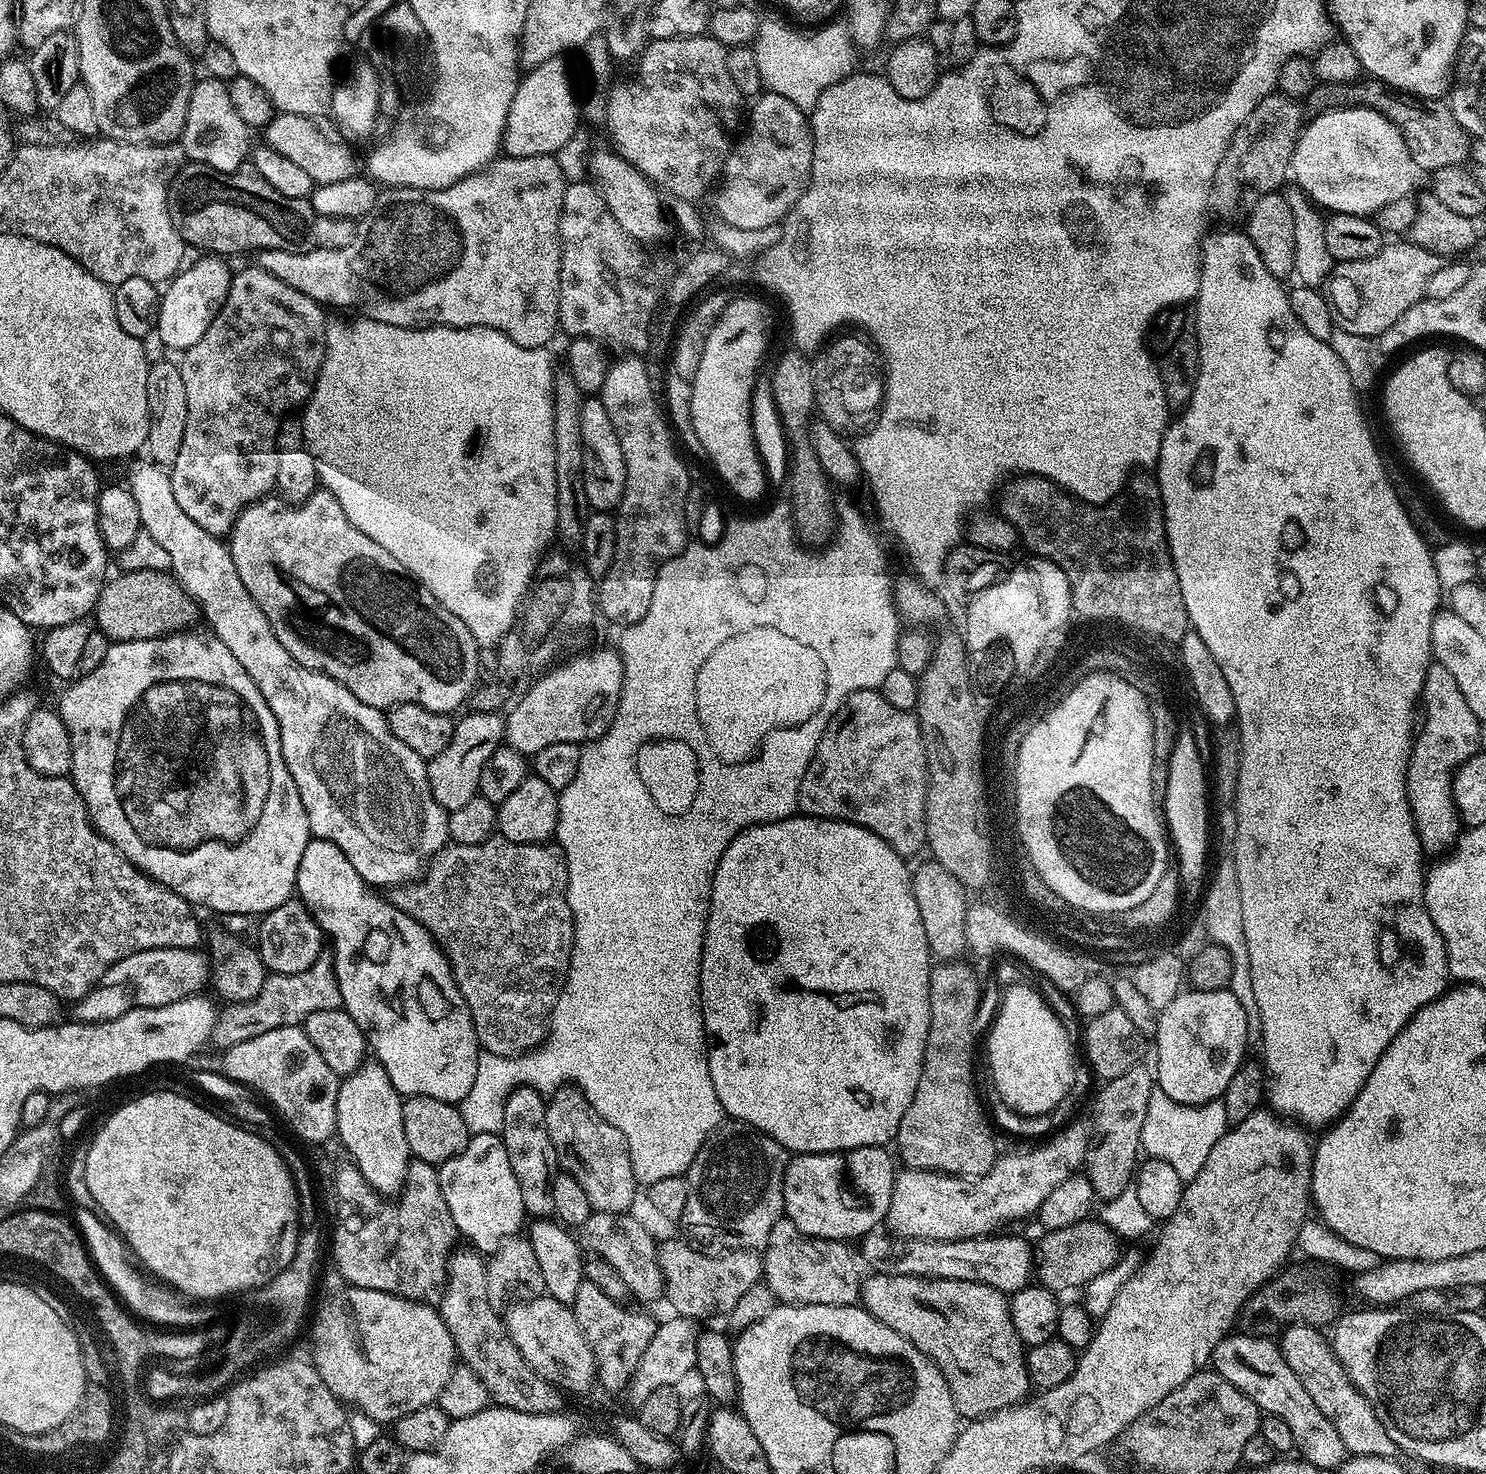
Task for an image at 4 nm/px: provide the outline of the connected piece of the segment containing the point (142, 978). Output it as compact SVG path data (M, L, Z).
M151 948L116 960L99 982L75 1005L77 1021L101 1024L122 1018L135 1008L157 1008L205 991L210 980L210 960L196 948Z

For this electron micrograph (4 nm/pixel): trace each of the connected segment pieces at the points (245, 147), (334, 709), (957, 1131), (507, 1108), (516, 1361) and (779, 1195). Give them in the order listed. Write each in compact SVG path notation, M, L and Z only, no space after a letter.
M197 79L192 85L190 106L186 110L186 126L182 137L185 157L197 164L205 164L219 172L235 172L249 159L253 147L253 133L242 122L241 115L230 100L230 90L223 80Z
M136 458L129 464L132 465L128 468L126 487L130 494L134 494L134 502L138 502L141 529L154 538L158 546L164 547L166 554L170 554L172 575L192 595L203 619L208 619L211 635L223 642L238 662L242 662L242 670L250 674L254 686L258 686L262 698L266 698L266 706L270 706L278 722L282 758L298 786L298 798L302 798L302 806L308 815L309 833L315 839L334 842L369 886L395 886L415 877L425 861L441 852L450 840L449 813L434 802L425 757L414 754L406 742L390 734L388 717L381 709L358 702L358 698L354 698L346 686L334 682L334 678L310 670L290 658L286 646L278 642L270 622L266 622L266 614L262 614L258 602L250 598L250 590L242 586L231 547L221 537L206 534L206 530L202 530L198 522L186 518L182 506L178 506L172 477L165 465L155 464L147 458Z
M938 976L934 978L934 986L930 986L930 1030L926 1034L926 1054L922 1062L922 1078L918 1078L918 1090L914 1090L914 1098L910 1101L910 1106L906 1106L906 1114L902 1114L902 1122L896 1131L894 1141L895 1151L900 1151L899 1159L909 1168L923 1168L929 1172L946 1172L950 1176L962 1176L965 1178L975 1178L985 1176L998 1159L996 1152L996 1140L992 1137L994 1133L993 1125L986 1115L986 1108L980 1105L980 1096L976 1093L976 1080L972 1077L972 1051L976 1048L976 1032L972 1027L976 1024L976 1015L980 1012L980 996L982 996L982 986L938 986Z
M515 1088L504 1104L502 1139L506 1154L510 1154L510 1170L514 1170L514 1178L518 1178L518 1190L522 1190L522 1206L532 1218L551 1217L554 1210L550 1186L558 1165L554 1142L550 1142L550 1134L546 1130L547 1109L545 1097L532 1088Z
M475 1250L468 1252L457 1251L448 1263L448 1281L444 1284L444 1296L440 1299L438 1311L442 1322L446 1322L446 1330L450 1330L450 1338L456 1347L456 1355L486 1386L491 1403L501 1408L522 1410L526 1414L546 1414L547 1412L559 1413L566 1399L565 1393L556 1385L542 1378L522 1358L518 1346L508 1333L508 1327L503 1322L497 1305L490 1302L490 1294L486 1294L486 1270L488 1269L485 1257Z
M739 1122L721 1124L706 1138L698 1154L694 1154L694 1162L690 1162L688 1171L683 1175L686 1182L686 1210L682 1227L693 1236L691 1239L701 1249L712 1254L743 1248L763 1250L768 1244L770 1230L774 1230L774 1222L784 1216L784 1172L789 1159L788 1149L758 1129Z

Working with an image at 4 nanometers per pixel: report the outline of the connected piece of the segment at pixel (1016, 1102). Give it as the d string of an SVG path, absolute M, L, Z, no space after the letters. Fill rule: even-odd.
M1027 983L1010 985L1003 989L1000 1013L988 1032L988 1068L992 1071L995 1095L1021 1116L1055 1113L1058 1102L1070 1095L1073 1091L1072 1083L1076 1080L1076 1056L1072 1053L1072 1040L1068 1037L1063 1022L1056 1017L1053 1005L1032 987L1031 983Z

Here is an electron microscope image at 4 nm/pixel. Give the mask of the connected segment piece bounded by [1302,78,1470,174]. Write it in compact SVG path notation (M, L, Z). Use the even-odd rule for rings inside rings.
M1361 78L1355 80L1352 84L1322 84L1318 82L1314 86L1314 90L1310 90L1308 97L1302 101L1302 108L1309 117L1320 116L1323 112L1333 112L1343 108L1369 108L1378 114L1382 114L1396 127L1398 134L1402 134L1413 165L1419 171L1421 168L1422 171L1428 172L1427 174L1435 174L1446 166L1463 165L1465 163L1464 159L1467 161L1470 156L1470 137L1458 122L1458 118L1454 118L1451 107L1443 99L1423 101L1419 98L1413 98L1389 88L1381 80Z

